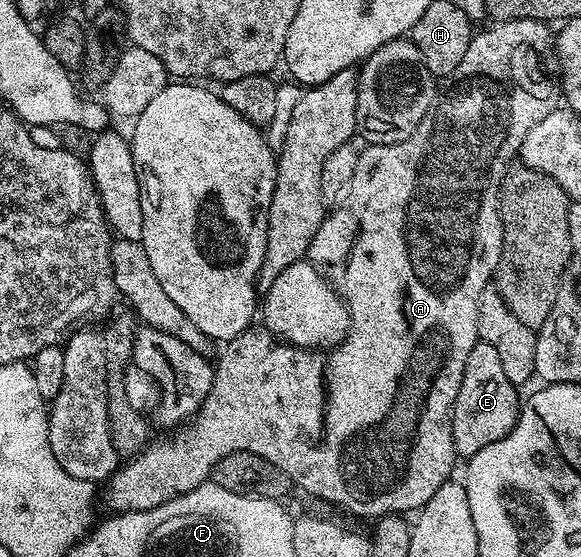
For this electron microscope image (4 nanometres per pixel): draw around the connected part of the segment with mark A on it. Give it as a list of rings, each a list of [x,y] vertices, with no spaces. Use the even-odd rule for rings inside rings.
[[[519,19],[513,21],[498,21],[485,29],[472,34],[472,41],[467,47],[462,61],[444,82],[438,92],[433,105],[427,115],[415,127],[415,131],[407,139],[394,145],[370,145],[361,149],[359,163],[355,163],[355,197],[357,193],[357,225],[353,221],[343,221],[337,212],[330,212],[323,219],[319,231],[315,231],[315,239],[311,239],[311,247],[307,260],[324,274],[330,284],[340,293],[349,311],[349,331],[347,337],[329,356],[329,367],[325,375],[325,365],[320,361],[316,352],[308,349],[298,349],[288,343],[279,343],[268,329],[264,327],[250,327],[243,330],[232,341],[224,342],[221,358],[215,361],[213,371],[213,386],[207,399],[192,418],[190,429],[181,434],[173,433],[170,437],[150,440],[142,453],[130,457],[113,474],[111,480],[104,486],[105,501],[113,508],[114,514],[138,513],[159,507],[176,497],[182,497],[187,491],[195,491],[197,487],[210,480],[215,466],[221,458],[232,453],[254,453],[267,463],[275,463],[279,471],[289,476],[290,482],[297,485],[305,493],[313,497],[322,497],[341,509],[350,509],[357,517],[386,517],[389,513],[409,515],[425,505],[432,495],[443,486],[445,481],[454,476],[453,464],[459,461],[455,451],[455,439],[451,435],[451,415],[455,395],[459,395],[459,383],[465,381],[467,355],[471,355],[471,347],[479,340],[477,335],[477,316],[479,315],[479,295],[490,288],[494,280],[497,264],[501,258],[501,244],[503,243],[503,227],[501,226],[501,181],[511,168],[511,162],[520,154],[523,139],[527,139],[527,131],[535,127],[535,123],[547,119],[551,111],[555,111],[562,104],[563,94],[561,86],[556,80],[549,78],[545,70],[545,56],[550,56],[551,46],[555,37],[550,26],[544,21],[535,19]],[[325,429],[325,451],[319,451]]]

